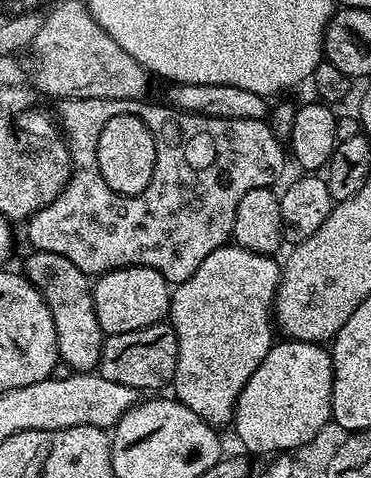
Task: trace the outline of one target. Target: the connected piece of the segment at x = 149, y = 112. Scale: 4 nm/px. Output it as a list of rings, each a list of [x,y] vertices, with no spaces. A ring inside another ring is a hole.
[[[75,98],[72,104],[61,107],[62,134],[78,134],[78,146],[86,146],[86,150],[90,150],[90,146],[98,146],[99,133],[106,130],[111,114],[118,114],[118,111],[142,114],[153,134],[157,135],[157,175],[153,185],[138,195],[124,196],[111,192],[110,198],[106,198],[106,194],[102,194],[102,198],[94,198],[94,206],[82,206],[82,210],[90,210],[90,222],[62,222],[62,202],[58,200],[45,210],[37,210],[25,223],[26,238],[34,250],[68,256],[68,260],[72,260],[72,264],[87,276],[101,276],[125,266],[143,266],[160,272],[166,282],[177,284],[188,280],[188,276],[192,276],[192,272],[196,272],[196,268],[200,268],[216,248],[231,241],[240,200],[247,192],[252,192],[252,188],[273,187],[278,173],[285,168],[288,154],[283,143],[271,132],[266,120],[256,126],[246,126],[244,120],[185,114],[169,104],[161,105],[153,106],[150,100],[128,98]],[[70,114],[78,114],[78,130],[70,130]]]

